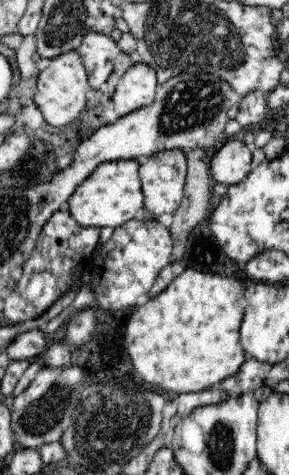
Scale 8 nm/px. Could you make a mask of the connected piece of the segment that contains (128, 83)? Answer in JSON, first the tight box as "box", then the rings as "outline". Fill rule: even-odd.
{"box":[114,62,157,117],"outline":[[[135,62],[116,85],[114,111],[120,117],[153,103],[157,86],[156,71],[146,63]]]}

